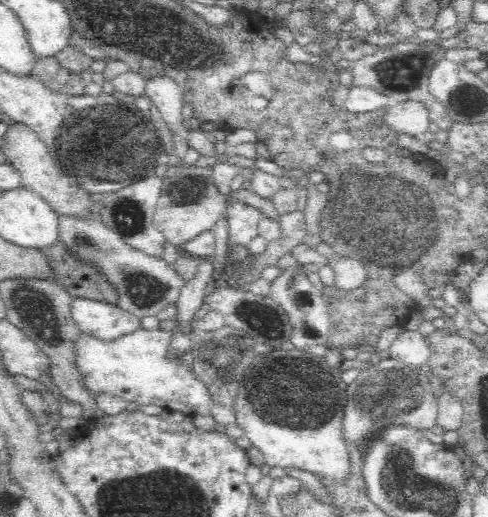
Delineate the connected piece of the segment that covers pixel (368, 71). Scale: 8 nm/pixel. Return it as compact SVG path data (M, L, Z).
M412 42L390 43L373 54L364 56L347 65L354 76L354 86L368 87L385 94L394 102L414 101L420 103L429 122L434 122L441 131L448 132L454 122L450 122L446 115L446 107L438 102L429 91L429 78L432 70L445 59L445 48L440 44L426 42L426 44L412 44Z

